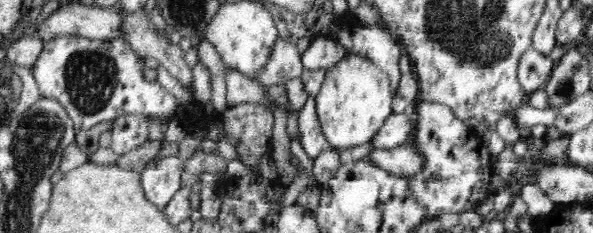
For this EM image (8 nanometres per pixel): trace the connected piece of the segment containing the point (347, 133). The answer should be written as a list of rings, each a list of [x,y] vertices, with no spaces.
[[[348,52],[344,55],[340,61],[334,63],[332,67],[326,70],[320,92],[315,96],[318,121],[330,148],[356,147],[356,145],[368,143],[382,127],[386,118],[392,114],[395,96],[385,71],[382,71],[370,59],[359,53]]]

